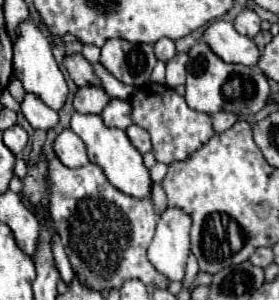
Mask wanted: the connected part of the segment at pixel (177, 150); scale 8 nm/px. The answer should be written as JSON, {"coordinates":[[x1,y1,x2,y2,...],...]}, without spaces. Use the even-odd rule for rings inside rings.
{"coordinates":[[148,84,136,88,130,96,132,120,142,126,152,138,152,152,158,162,172,164,184,158,190,158,200,146,204,146,216,132,212,130,212,116,188,108,186,100,178,96,172,88,162,84]]}

